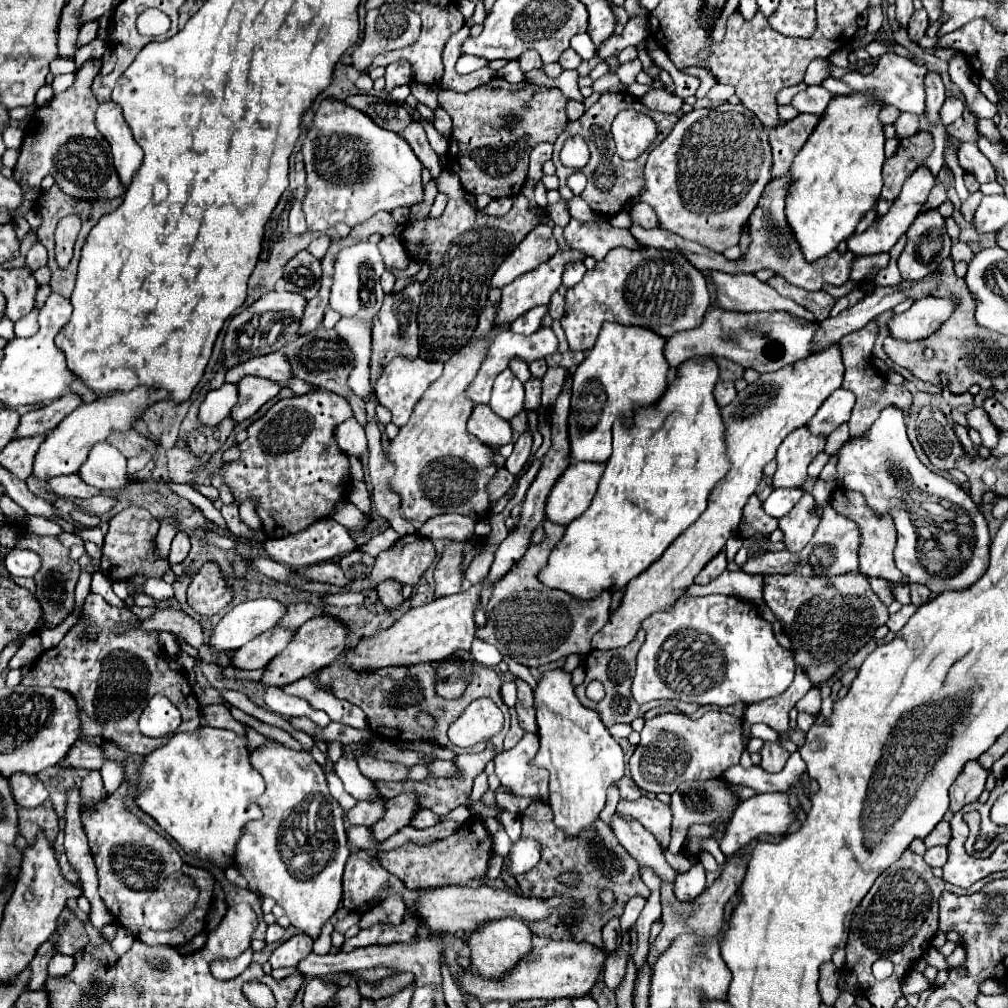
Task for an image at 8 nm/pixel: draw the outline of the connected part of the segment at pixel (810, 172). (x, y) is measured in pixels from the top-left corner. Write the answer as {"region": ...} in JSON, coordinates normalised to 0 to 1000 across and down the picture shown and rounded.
{"region":[[[856,90],[856,92],[844,92],[844,94],[826,94],[826,100],[822,102],[822,108],[814,114],[814,120],[811,122],[811,128],[803,134],[795,150],[791,152],[787,164],[785,164],[785,184],[781,189],[781,219],[787,227],[789,237],[793,239],[799,257],[809,259],[813,255],[818,255],[830,243],[844,235],[850,221],[856,217],[856,213],[868,203],[872,197],[876,178],[874,178],[874,166],[878,160],[876,154],[876,124],[872,118],[874,108],[878,106],[878,100],[868,90]]]}

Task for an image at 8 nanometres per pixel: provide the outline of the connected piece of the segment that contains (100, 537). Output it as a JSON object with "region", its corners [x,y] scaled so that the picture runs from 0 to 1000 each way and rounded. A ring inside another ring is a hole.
{"region":[[[98,523],[81,525],[80,528],[76,527],[82,537],[90,537],[94,539],[97,543],[101,544],[103,539],[103,531]]]}

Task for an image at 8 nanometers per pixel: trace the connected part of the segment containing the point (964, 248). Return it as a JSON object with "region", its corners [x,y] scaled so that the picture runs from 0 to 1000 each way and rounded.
{"region":[[[949,239],[949,241],[945,243],[945,251],[943,251],[943,255],[945,255],[945,261],[951,261],[951,259],[963,261],[963,257],[965,257],[967,253],[965,253],[965,249],[961,247],[961,243],[959,243],[959,241]]]}

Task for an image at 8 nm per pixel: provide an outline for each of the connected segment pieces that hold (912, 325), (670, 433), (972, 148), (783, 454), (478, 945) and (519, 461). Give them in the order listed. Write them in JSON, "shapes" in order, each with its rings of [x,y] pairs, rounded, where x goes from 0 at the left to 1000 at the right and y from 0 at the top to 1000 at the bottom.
{"shapes":[[[[934,295],[910,297],[902,309],[886,313],[882,328],[888,336],[910,338],[926,332],[945,311],[945,299]]],[[[707,354],[684,356],[680,362],[670,366],[670,374],[666,376],[662,388],[656,392],[652,400],[628,406],[624,420],[620,416],[610,418],[608,449],[602,455],[602,465],[600,459],[582,457],[564,461],[564,465],[549,481],[541,503],[545,517],[559,521],[564,519],[559,535],[553,539],[545,553],[545,561],[535,568],[535,574],[541,580],[559,584],[574,594],[588,594],[600,584],[612,586],[614,582],[622,580],[628,572],[636,570],[648,557],[652,557],[660,549],[660,545],[686,519],[691,517],[691,513],[701,503],[705,487],[715,477],[715,473],[723,469],[723,451],[719,445],[719,420],[715,418],[715,404],[707,394],[711,378],[713,362]]],[[[953,142],[951,144],[951,164],[957,170],[965,172],[973,184],[989,180],[989,174],[985,172],[985,164],[981,164],[981,158],[969,148],[967,142]]],[[[801,422],[783,430],[771,445],[771,467],[767,471],[767,483],[797,483],[803,459],[816,445],[818,436],[803,430]]],[[[495,912],[495,914],[487,914],[487,916],[481,916],[481,920],[469,924],[463,928],[463,938],[467,941],[467,955],[469,955],[469,961],[481,969],[481,971],[489,971],[489,973],[495,973],[499,971],[501,967],[505,967],[507,961],[511,961],[515,957],[515,953],[527,943],[529,936],[529,926],[527,922],[523,920],[523,916],[515,914],[515,912]]],[[[521,426],[515,436],[511,438],[511,445],[507,449],[507,453],[501,457],[501,465],[505,465],[507,469],[515,469],[515,465],[519,465],[519,461],[523,459],[525,451],[527,451],[527,441],[529,441],[529,430],[525,426]]]]}

